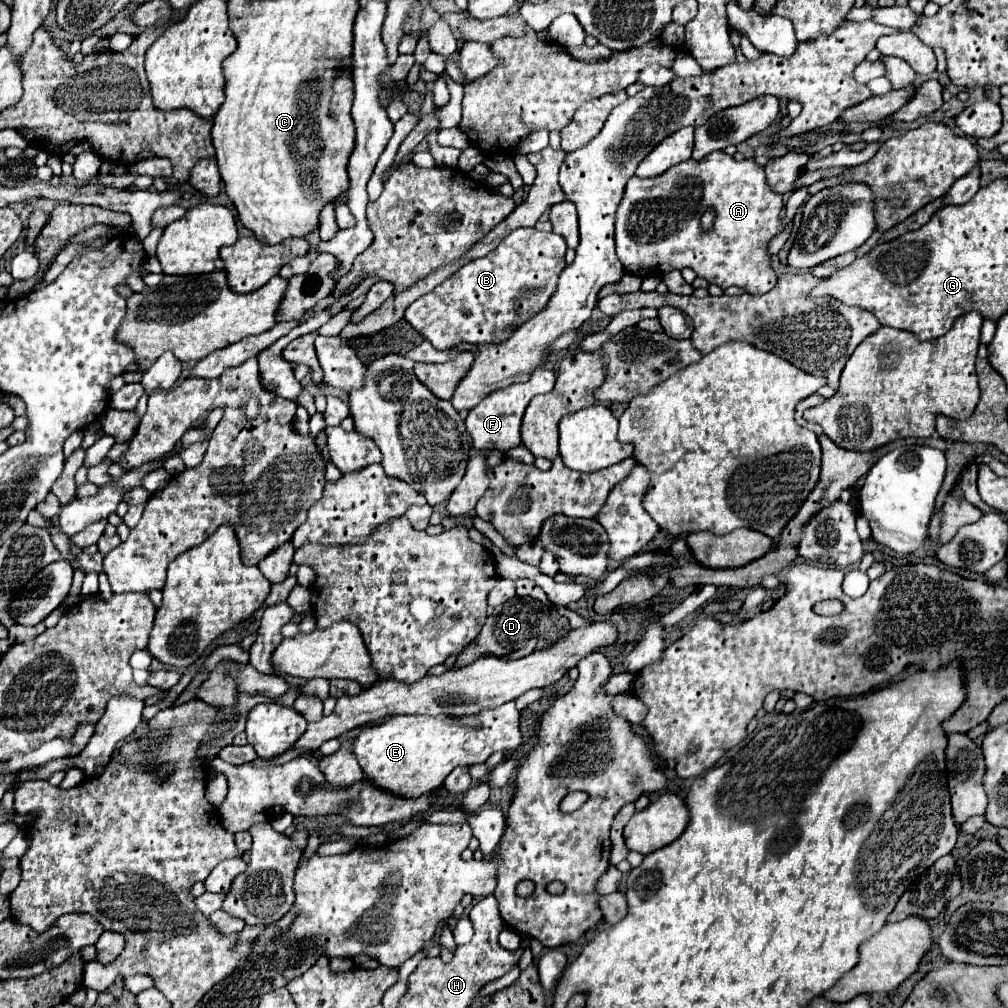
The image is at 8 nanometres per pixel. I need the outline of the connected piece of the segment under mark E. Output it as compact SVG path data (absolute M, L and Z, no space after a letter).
M505 703L479 717L429 717L395 715L387 721L365 727L351 745L365 777L379 789L397 797L417 799L437 791L455 767L485 763L495 751L515 751L521 745L519 711L515 703Z

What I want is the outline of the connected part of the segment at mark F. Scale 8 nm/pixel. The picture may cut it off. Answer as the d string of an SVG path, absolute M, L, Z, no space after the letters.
M535 369L533 377L527 381L527 383L515 383L515 385L509 385L501 391L495 391L491 393L489 397L485 397L477 407L473 407L465 419L465 425L467 425L467 433L471 435L473 439L473 447L477 451L509 451L513 447L519 447L521 445L521 437L519 437L519 429L521 429L521 417L529 405L529 401L535 397L535 395L541 395L541 393L549 393L553 387L555 387L555 373L549 371L549 369Z

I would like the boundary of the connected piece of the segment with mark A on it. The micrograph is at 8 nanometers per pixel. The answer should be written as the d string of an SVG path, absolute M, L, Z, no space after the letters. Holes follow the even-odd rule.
M713 151L709 153L709 159L701 161L689 159L681 165L675 165L661 177L629 179L623 201L617 209L615 223L617 257L623 263L625 271L633 275L665 275L675 269L691 267L699 277L723 289L737 285L745 287L751 295L761 295L771 291L777 281L777 275L771 269L771 261L767 255L767 243L785 229L781 225L781 209L783 197L777 193L769 193L765 185L765 173L753 159L735 161L723 151ZM707 209L715 211L715 221L711 229L701 229L699 219Z

